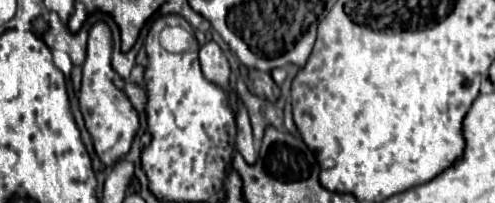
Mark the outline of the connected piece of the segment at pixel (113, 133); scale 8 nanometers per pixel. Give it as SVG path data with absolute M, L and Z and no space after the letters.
M97 23L89 31L87 59L83 63L83 81L81 81L81 89L79 89L79 107L83 113L85 125L93 137L95 151L97 151L101 163L107 167L111 167L117 159L121 159L129 151L131 141L139 129L137 111L131 107L125 93L113 85L115 71L111 67L111 51L113 51L111 31L105 23Z

